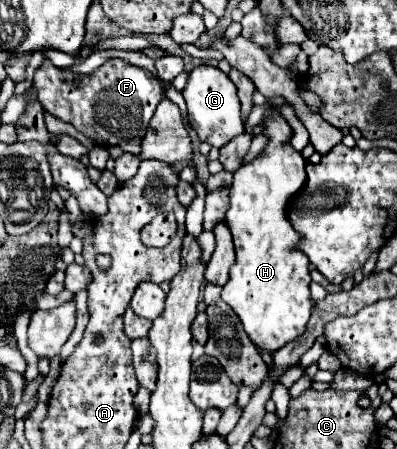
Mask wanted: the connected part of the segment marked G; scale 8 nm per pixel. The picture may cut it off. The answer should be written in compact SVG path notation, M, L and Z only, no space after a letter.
M201 64L193 72L189 72L187 84L181 94L187 102L189 124L197 132L201 142L209 142L211 146L221 148L231 138L245 132L243 118L241 118L241 104L239 98L235 96L235 86L231 84L231 78L225 72L221 72L217 66Z

